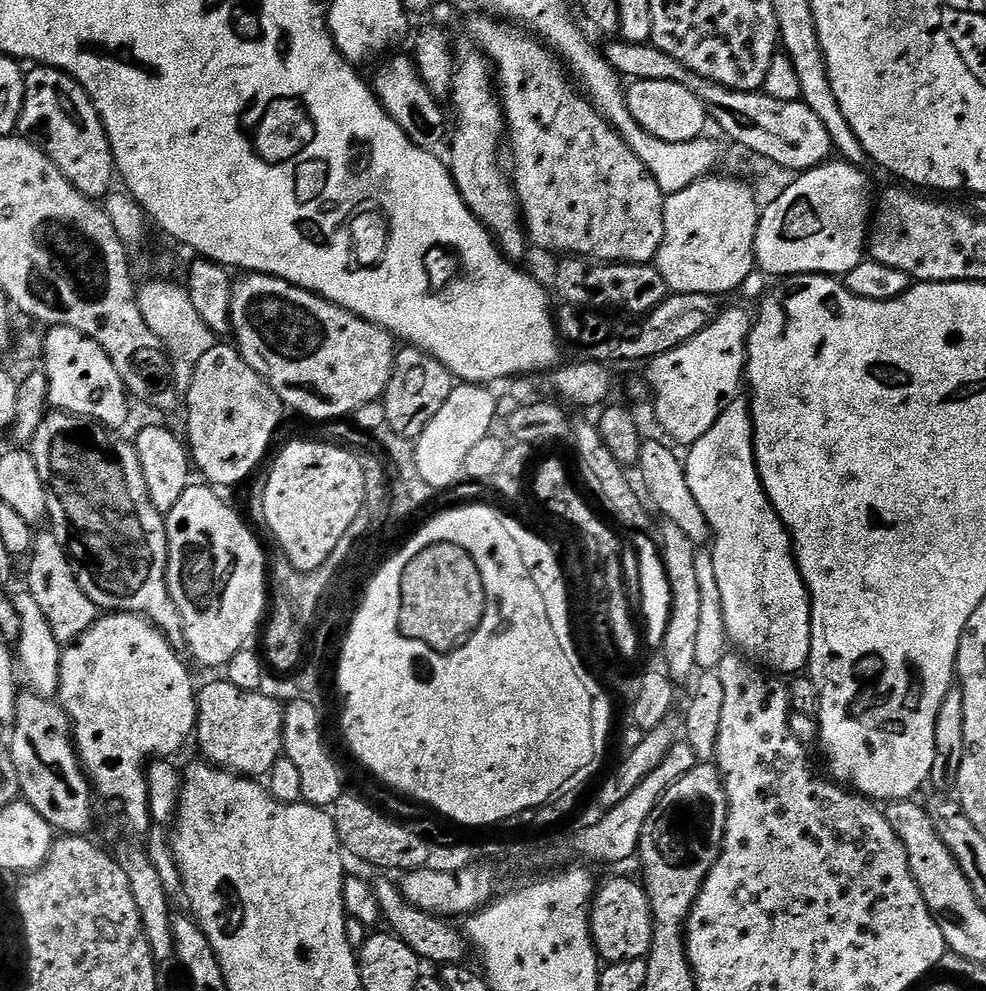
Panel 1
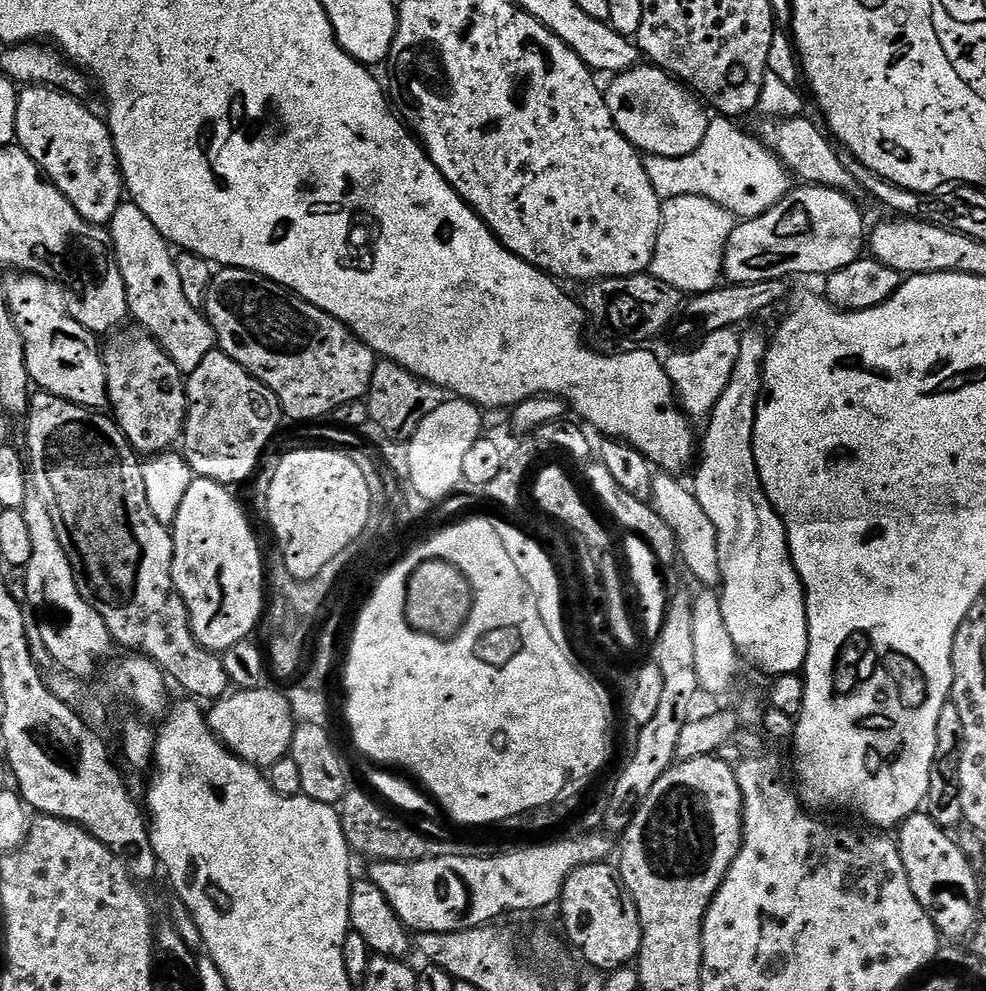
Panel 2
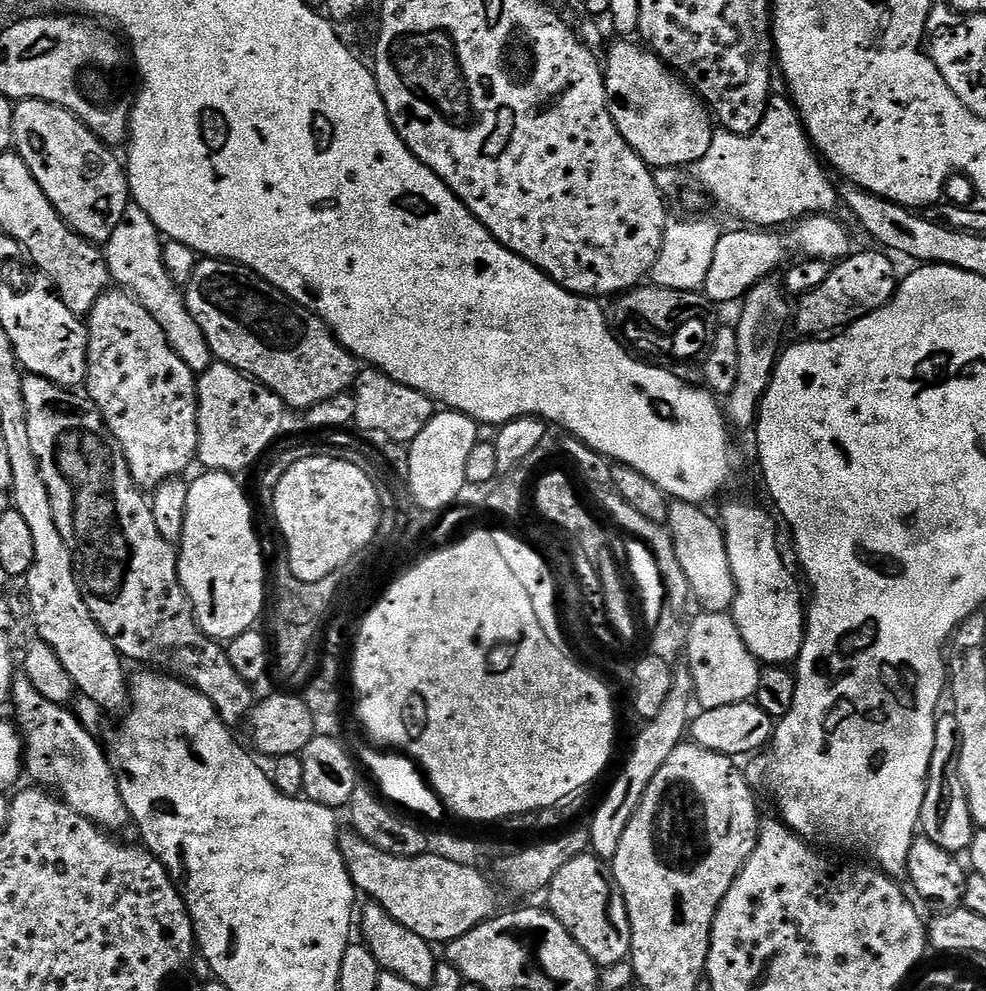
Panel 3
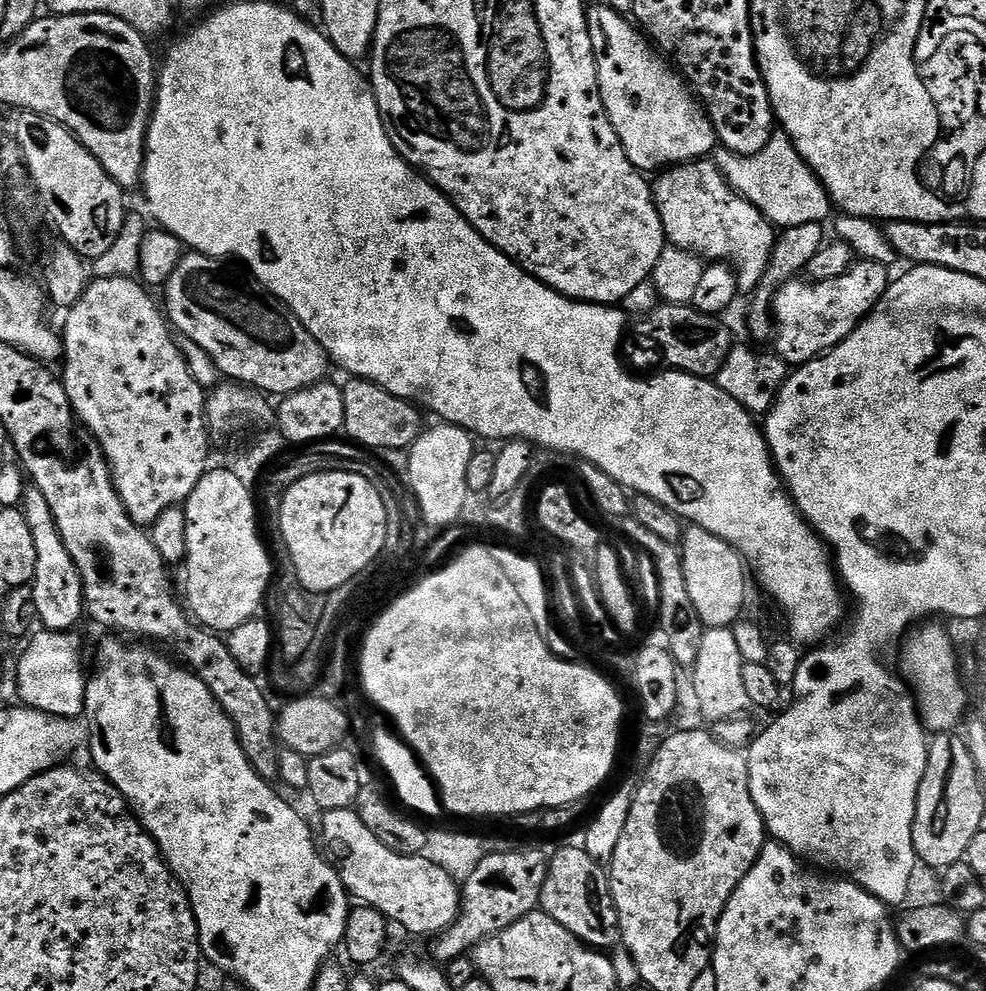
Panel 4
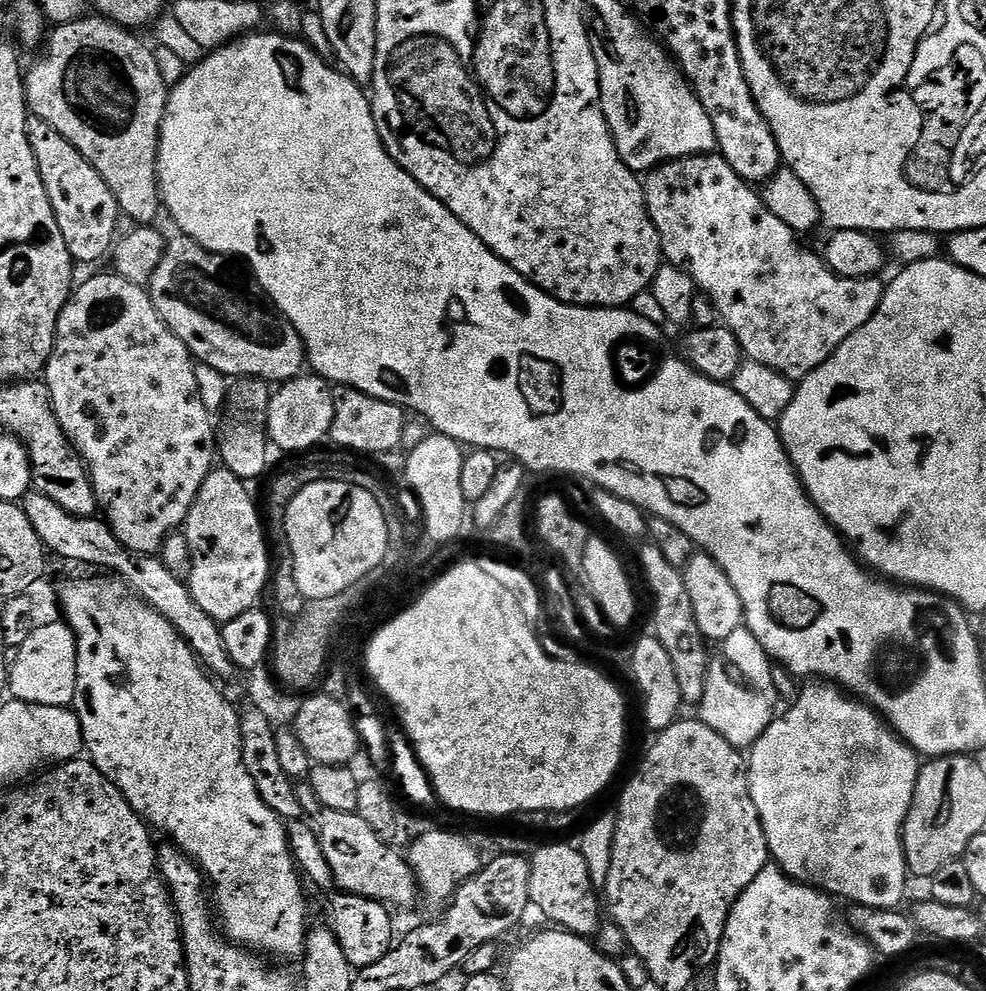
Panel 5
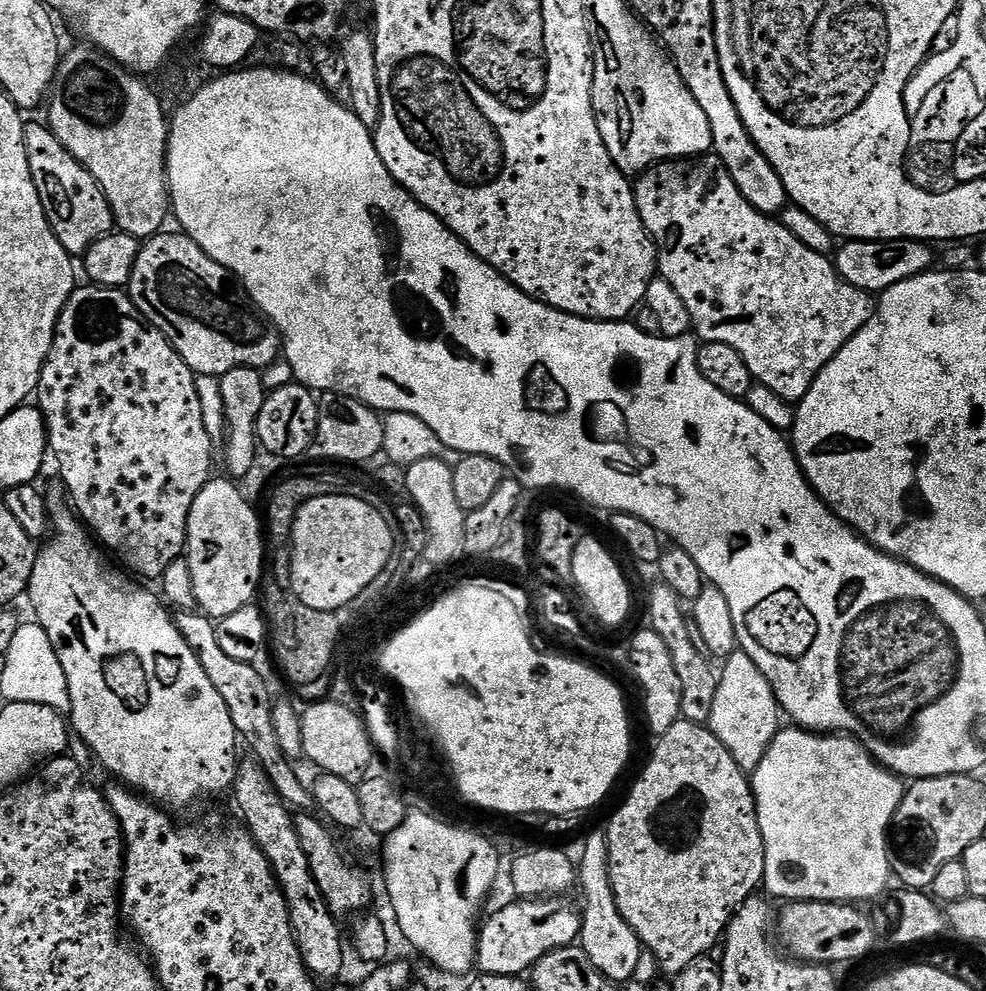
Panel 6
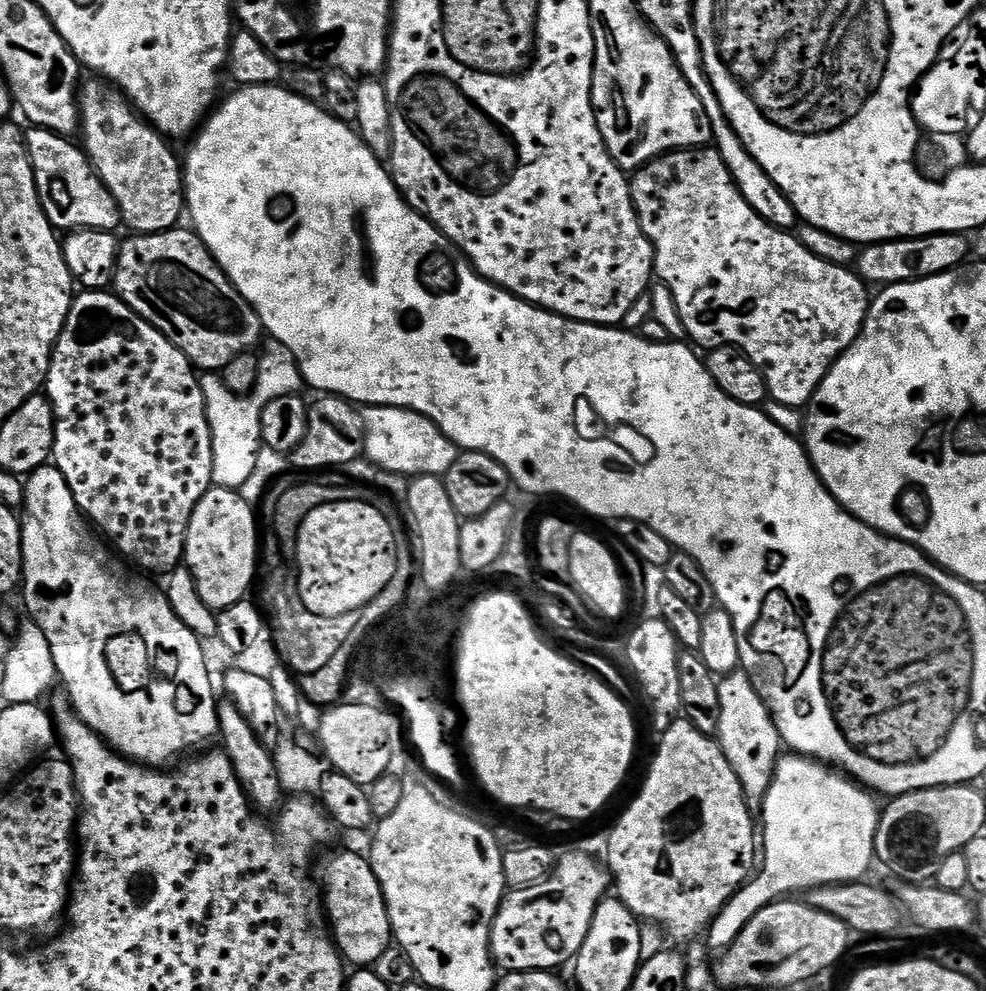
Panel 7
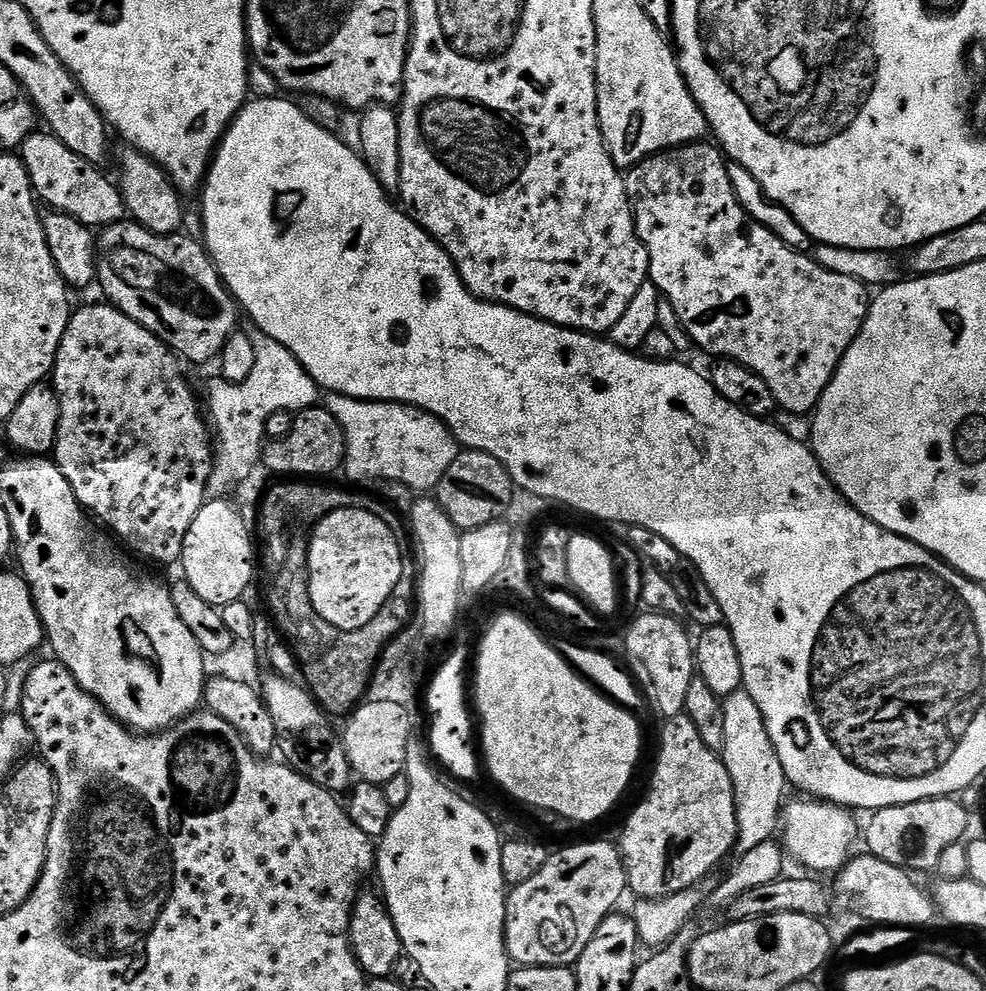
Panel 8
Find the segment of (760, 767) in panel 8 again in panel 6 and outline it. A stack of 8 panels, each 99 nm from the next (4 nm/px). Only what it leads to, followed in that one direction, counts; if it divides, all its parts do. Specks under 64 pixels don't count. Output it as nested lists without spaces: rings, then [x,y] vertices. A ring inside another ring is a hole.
[[[736,676],[732,681],[719,681],[710,721],[713,734],[728,747],[734,762],[738,762],[738,766],[746,774],[755,772],[765,748],[782,727],[782,712],[777,705],[775,692],[767,682],[761,683],[759,692],[756,689],[757,677],[752,676],[745,680]]]

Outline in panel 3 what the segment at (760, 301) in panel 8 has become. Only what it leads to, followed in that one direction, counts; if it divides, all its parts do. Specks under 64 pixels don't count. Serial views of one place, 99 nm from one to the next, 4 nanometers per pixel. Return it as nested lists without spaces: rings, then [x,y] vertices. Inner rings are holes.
[[[853,251],[833,267],[826,282],[822,282],[818,290],[799,297],[797,304],[800,305],[794,308],[794,328],[796,324],[801,337],[820,338],[825,334],[839,333],[891,300],[898,287],[898,275],[892,265],[893,257],[887,251],[875,251]]]

